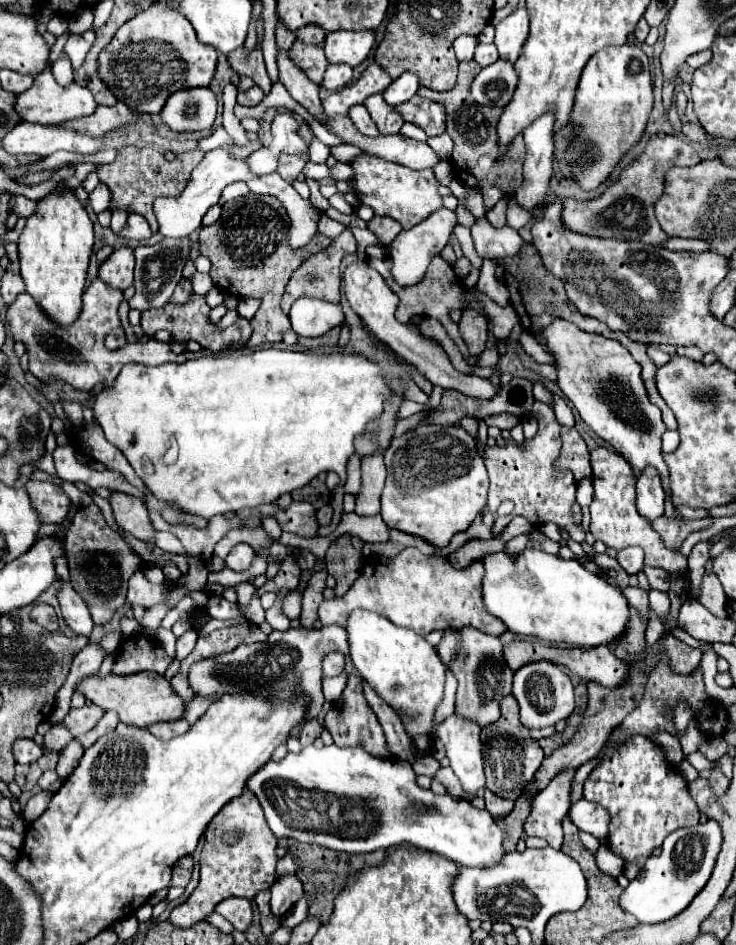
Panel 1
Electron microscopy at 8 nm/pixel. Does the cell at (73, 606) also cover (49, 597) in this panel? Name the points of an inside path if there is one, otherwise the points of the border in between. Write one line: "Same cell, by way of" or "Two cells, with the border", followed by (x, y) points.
Two cells, with the border (61, 611), (57, 593), (59, 592), (59, 589), (61, 589), (62, 581)

